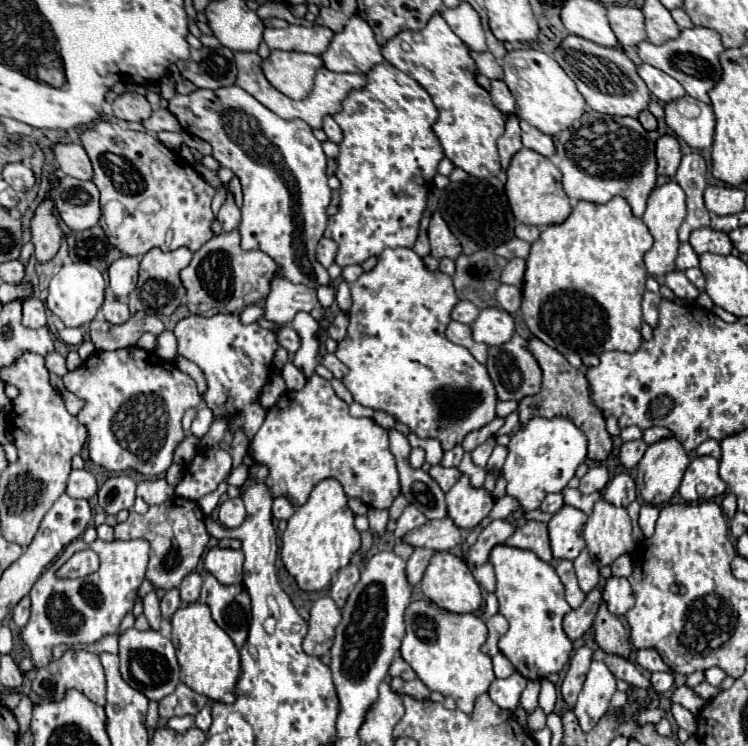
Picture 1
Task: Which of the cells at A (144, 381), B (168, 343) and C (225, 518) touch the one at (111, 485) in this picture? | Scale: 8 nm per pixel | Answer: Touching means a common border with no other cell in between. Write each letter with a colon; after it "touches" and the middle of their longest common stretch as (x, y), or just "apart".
A: touches (117, 473)
B: apart
C: apart

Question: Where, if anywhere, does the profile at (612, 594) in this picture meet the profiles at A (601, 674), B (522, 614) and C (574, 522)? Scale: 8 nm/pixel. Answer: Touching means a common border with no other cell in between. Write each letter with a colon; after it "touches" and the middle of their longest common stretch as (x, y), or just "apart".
A: apart
B: apart
C: apart

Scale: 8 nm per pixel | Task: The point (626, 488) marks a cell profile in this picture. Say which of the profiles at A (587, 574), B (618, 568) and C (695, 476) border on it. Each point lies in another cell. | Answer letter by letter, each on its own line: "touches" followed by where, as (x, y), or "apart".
A: apart
B: apart
C: apart

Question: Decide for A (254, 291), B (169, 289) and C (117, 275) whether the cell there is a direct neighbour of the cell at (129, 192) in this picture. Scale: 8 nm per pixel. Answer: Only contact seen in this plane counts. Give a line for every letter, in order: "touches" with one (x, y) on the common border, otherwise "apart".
A: touches (203, 243)
B: touches (168, 251)
C: touches (132, 255)

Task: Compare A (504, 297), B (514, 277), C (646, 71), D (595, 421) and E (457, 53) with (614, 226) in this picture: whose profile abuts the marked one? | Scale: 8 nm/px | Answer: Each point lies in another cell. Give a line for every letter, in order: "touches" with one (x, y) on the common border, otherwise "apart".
A: touches (521, 300)
B: touches (524, 273)
C: apart
D: touches (550, 345)
E: apart

